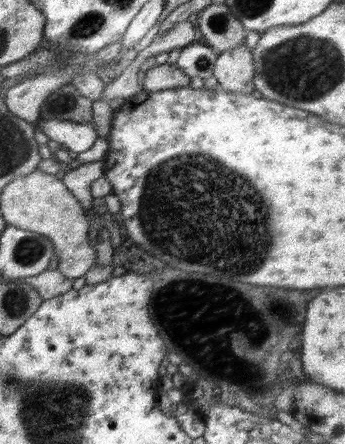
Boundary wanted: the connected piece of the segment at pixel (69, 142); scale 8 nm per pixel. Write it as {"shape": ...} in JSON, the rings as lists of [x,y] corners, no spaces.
{"shape":[[[46,119],[38,120],[36,123],[38,129],[49,139],[76,153],[88,151],[98,139],[97,130],[91,120],[76,123],[72,120]]]}

